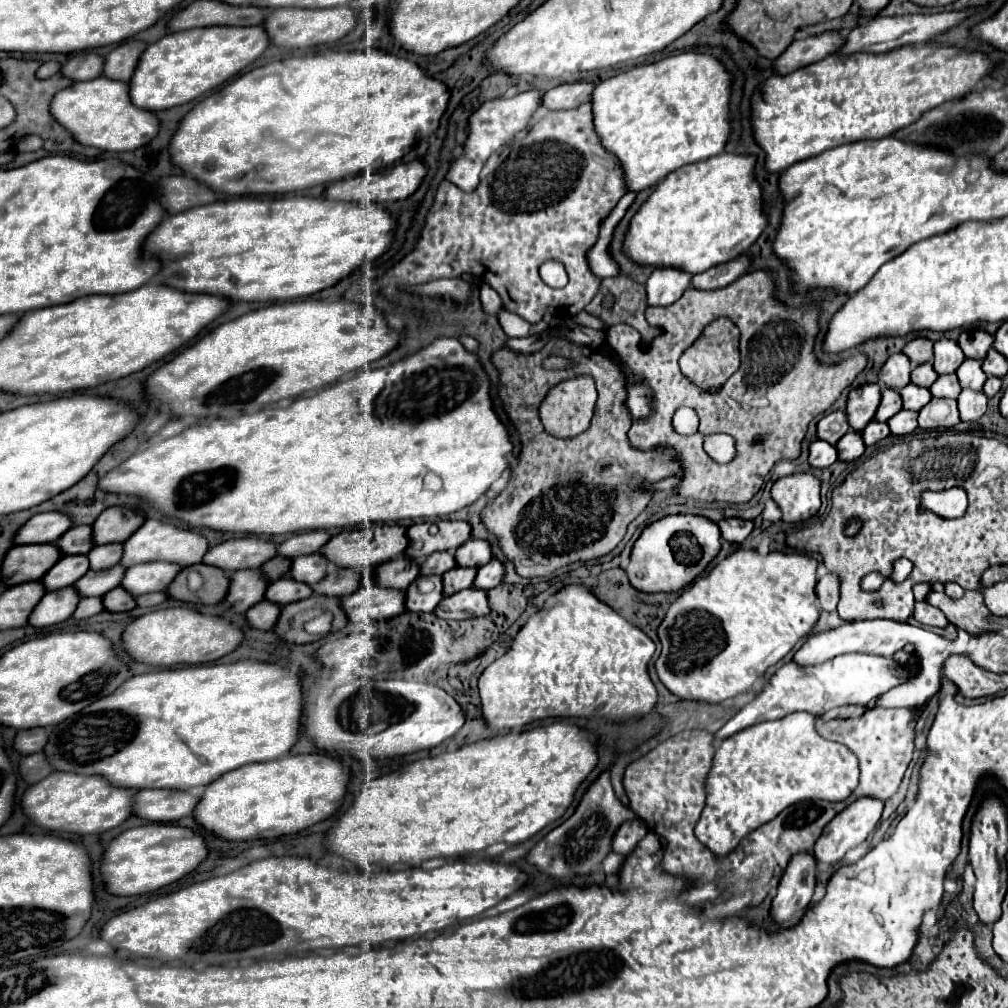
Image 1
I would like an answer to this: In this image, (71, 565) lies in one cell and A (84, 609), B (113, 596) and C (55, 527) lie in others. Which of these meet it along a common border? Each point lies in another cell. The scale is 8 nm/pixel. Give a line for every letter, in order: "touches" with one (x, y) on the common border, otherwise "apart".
A: apart
B: apart
C: apart

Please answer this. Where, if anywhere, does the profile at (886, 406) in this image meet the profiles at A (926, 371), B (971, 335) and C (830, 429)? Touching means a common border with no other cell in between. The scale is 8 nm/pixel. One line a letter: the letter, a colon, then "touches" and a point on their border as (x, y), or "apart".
A: apart
B: apart
C: apart

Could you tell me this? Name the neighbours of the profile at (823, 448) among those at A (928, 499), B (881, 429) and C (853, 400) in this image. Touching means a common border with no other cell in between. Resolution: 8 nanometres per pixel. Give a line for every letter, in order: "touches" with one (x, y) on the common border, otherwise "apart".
A: apart
B: apart
C: apart

